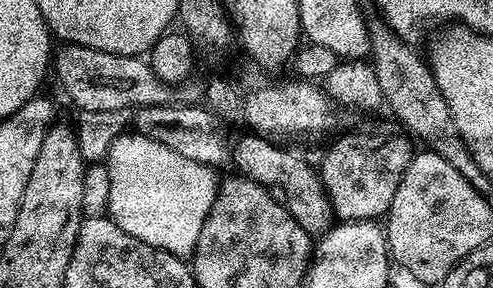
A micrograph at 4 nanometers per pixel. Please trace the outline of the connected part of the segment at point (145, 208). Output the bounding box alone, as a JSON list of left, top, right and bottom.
[84,131,218,258]

